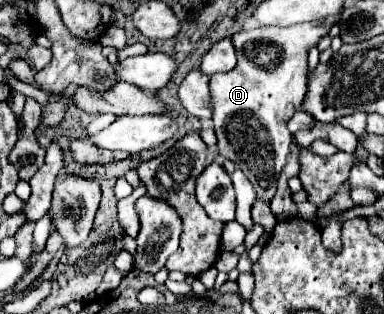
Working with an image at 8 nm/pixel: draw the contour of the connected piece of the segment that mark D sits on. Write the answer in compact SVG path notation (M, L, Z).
M326 18L290 26L290 28L254 28L252 32L236 32L232 36L232 44L238 54L238 66L228 74L218 74L210 78L212 90L212 106L214 106L214 130L218 136L220 156L232 160L252 182L256 200L270 202L276 194L276 182L280 170L286 164L286 156L290 154L292 134L286 128L286 122L292 118L296 110L302 108L302 100L306 94L306 78L308 78L308 48L318 44L318 40L328 34L336 18Z

